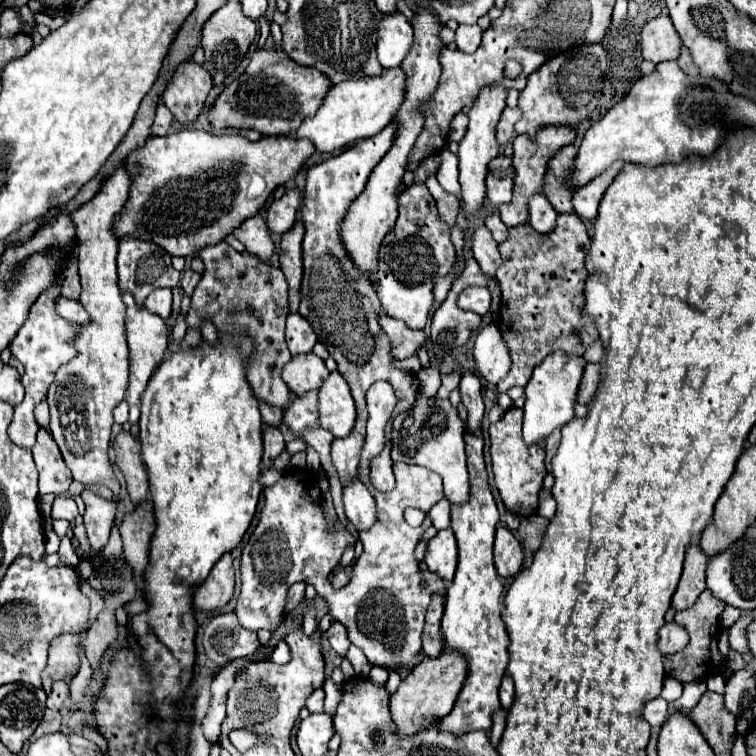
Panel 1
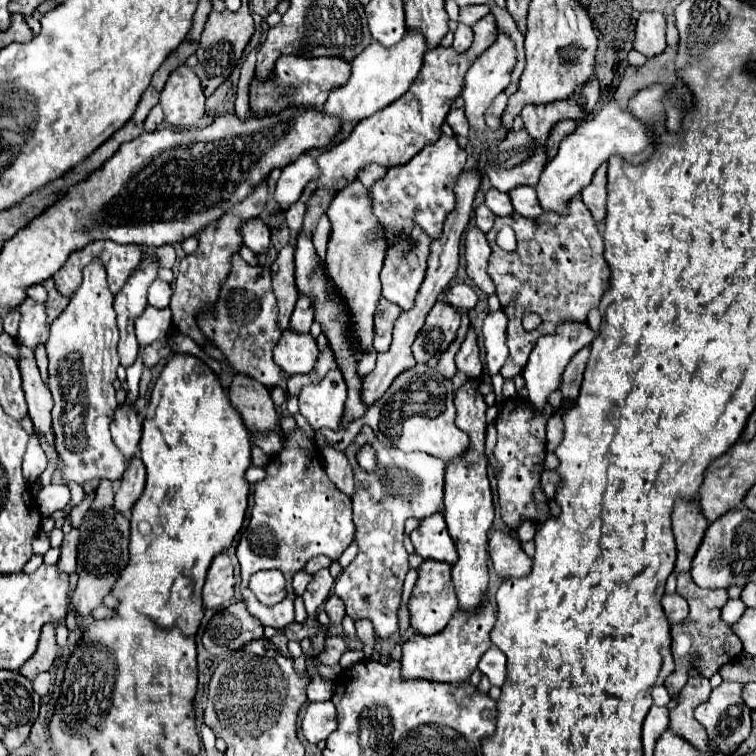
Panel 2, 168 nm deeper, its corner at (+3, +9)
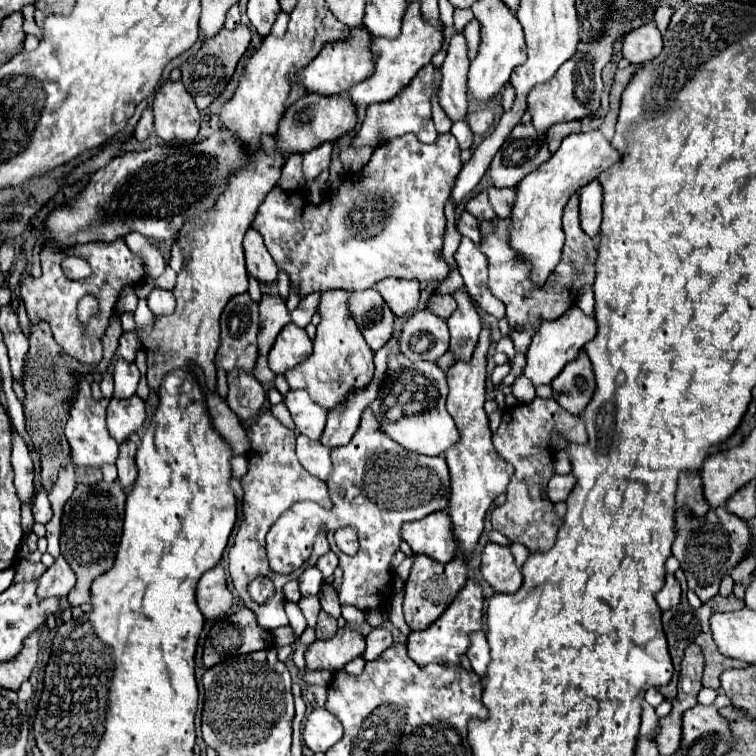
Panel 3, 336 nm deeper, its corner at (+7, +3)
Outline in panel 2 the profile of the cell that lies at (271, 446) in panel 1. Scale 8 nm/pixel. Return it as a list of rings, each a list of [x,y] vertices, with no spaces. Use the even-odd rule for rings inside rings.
[[[235,374],[229,386],[229,398],[251,434],[279,430],[279,418],[269,388],[251,380],[251,376]]]

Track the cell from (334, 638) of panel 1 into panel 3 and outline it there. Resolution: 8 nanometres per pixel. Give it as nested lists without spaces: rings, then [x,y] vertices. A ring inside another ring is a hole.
[[[327,586],[327,588],[321,588],[319,592],[319,598],[321,598],[321,608],[333,616],[335,620],[341,618],[341,606],[339,606],[339,600],[337,600],[337,592],[333,590],[333,586]]]

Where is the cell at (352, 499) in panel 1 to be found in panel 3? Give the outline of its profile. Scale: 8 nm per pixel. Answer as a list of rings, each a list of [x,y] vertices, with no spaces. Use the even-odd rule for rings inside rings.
[[[297,436],[297,458],[299,462],[303,462],[305,470],[313,476],[317,476],[319,480],[327,482],[327,478],[331,476],[331,450],[327,446],[323,446],[321,442],[309,440],[307,436]]]

